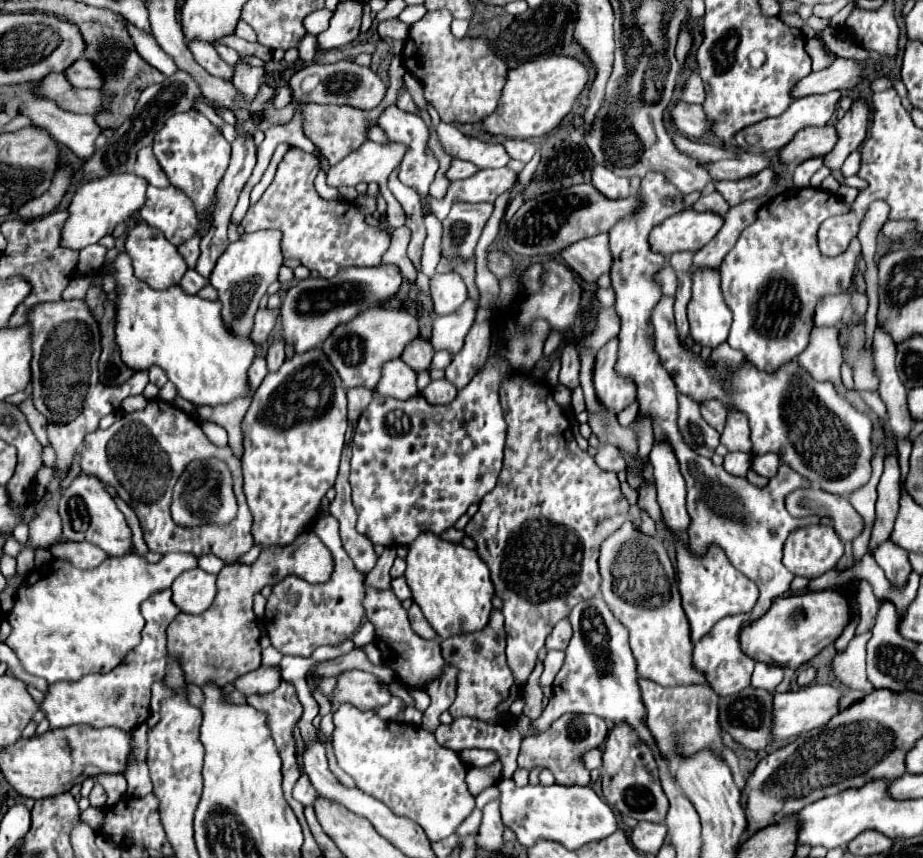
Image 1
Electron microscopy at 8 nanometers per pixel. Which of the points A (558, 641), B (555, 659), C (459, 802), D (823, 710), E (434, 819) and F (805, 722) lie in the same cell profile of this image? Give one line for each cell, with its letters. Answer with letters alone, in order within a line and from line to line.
A
B
C E
D F

